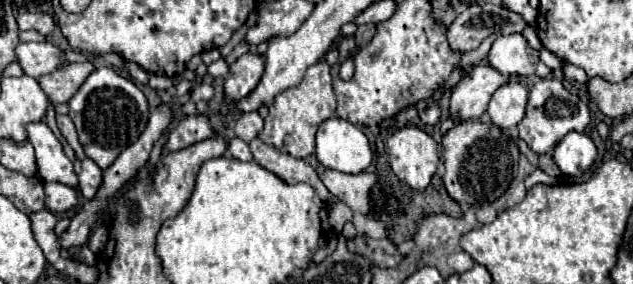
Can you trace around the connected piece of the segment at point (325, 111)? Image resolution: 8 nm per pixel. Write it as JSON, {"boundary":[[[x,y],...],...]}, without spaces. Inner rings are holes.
{"boundary":[[[319,60],[317,64],[309,66],[299,86],[289,88],[275,98],[275,102],[269,106],[269,116],[265,118],[265,126],[259,132],[259,138],[295,158],[307,158],[315,152],[315,132],[319,124],[335,114],[335,106],[337,102],[331,88],[329,64],[325,60]]]}

